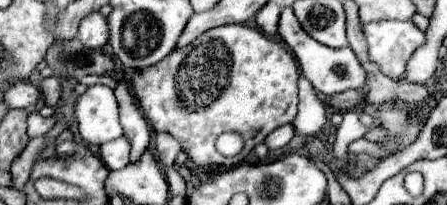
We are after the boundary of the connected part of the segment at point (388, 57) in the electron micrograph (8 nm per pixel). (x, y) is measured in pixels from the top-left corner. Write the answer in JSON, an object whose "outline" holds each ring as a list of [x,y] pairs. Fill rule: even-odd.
{"outline":[[[379,21],[365,23],[363,35],[367,41],[367,55],[379,71],[391,79],[399,79],[405,73],[405,65],[411,53],[425,41],[425,33],[411,21]]]}

